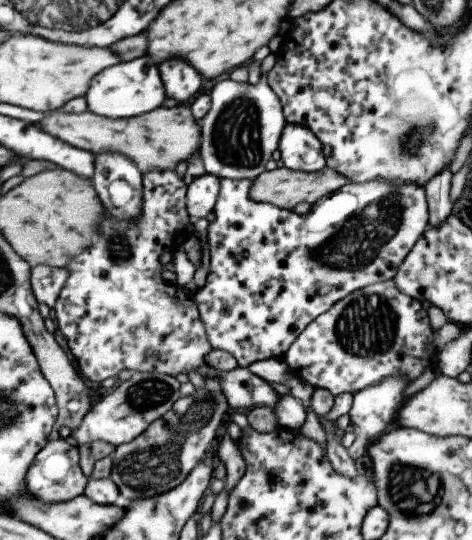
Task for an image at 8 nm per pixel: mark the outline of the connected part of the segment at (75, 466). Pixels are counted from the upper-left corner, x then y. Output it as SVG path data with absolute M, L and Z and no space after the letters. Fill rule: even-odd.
M59 438L48 441L35 456L35 460L27 472L25 478L27 491L38 500L47 503L66 502L82 495L89 480L79 463L80 451L81 448L68 439Z

